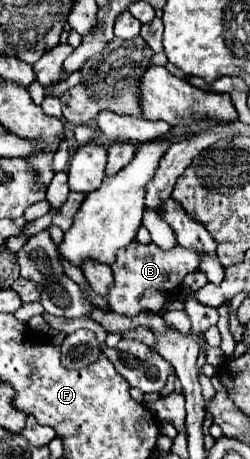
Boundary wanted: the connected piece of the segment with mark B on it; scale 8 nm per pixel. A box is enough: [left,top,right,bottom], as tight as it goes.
[109,241,203,315]

